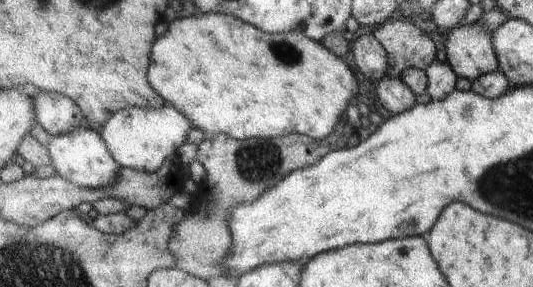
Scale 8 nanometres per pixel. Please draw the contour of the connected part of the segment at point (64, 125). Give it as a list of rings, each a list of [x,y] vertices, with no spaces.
[[[40,91],[33,98],[38,121],[50,136],[70,135],[81,127],[85,115],[70,97],[54,91]]]

